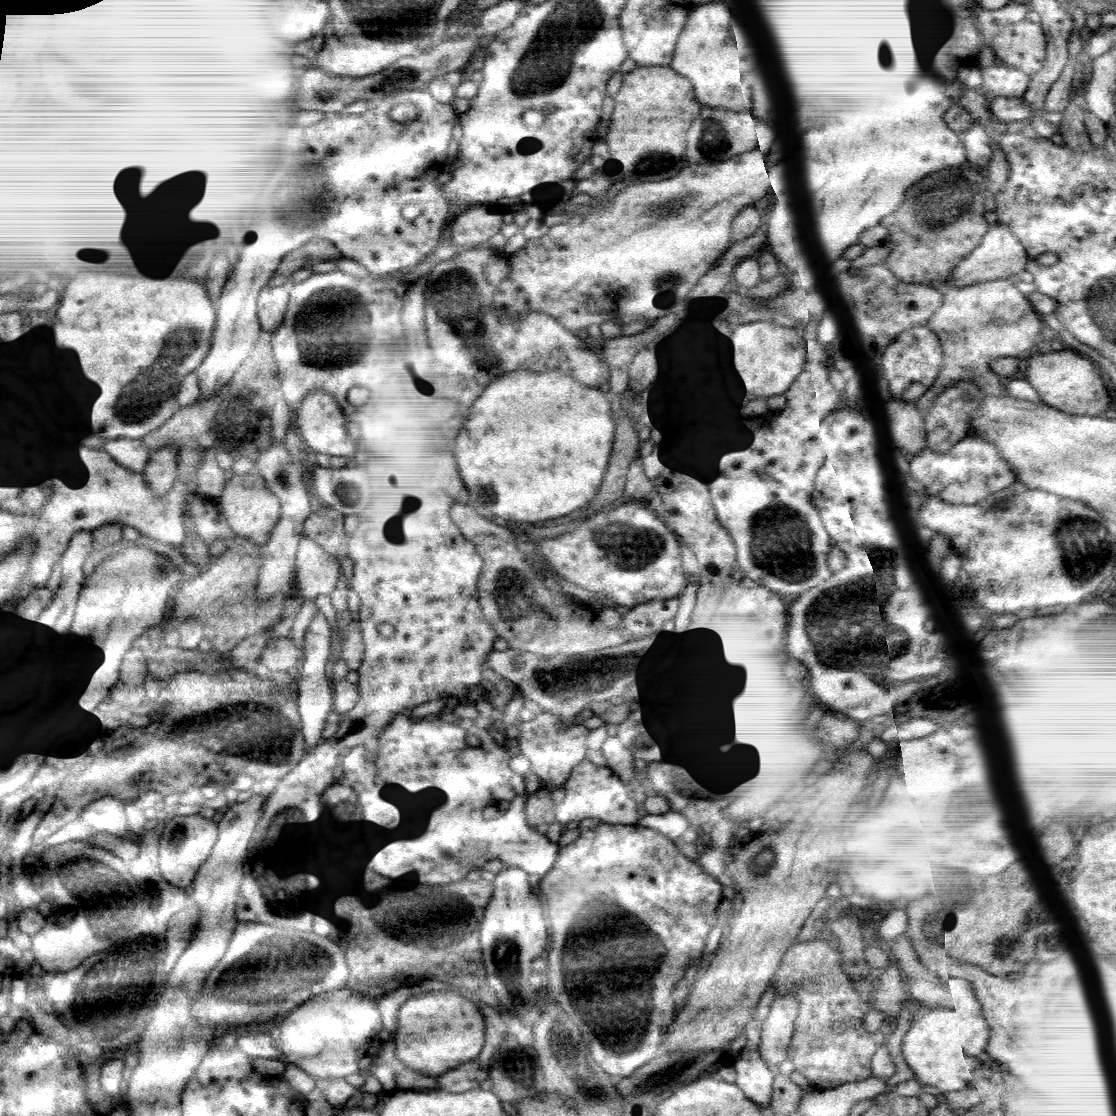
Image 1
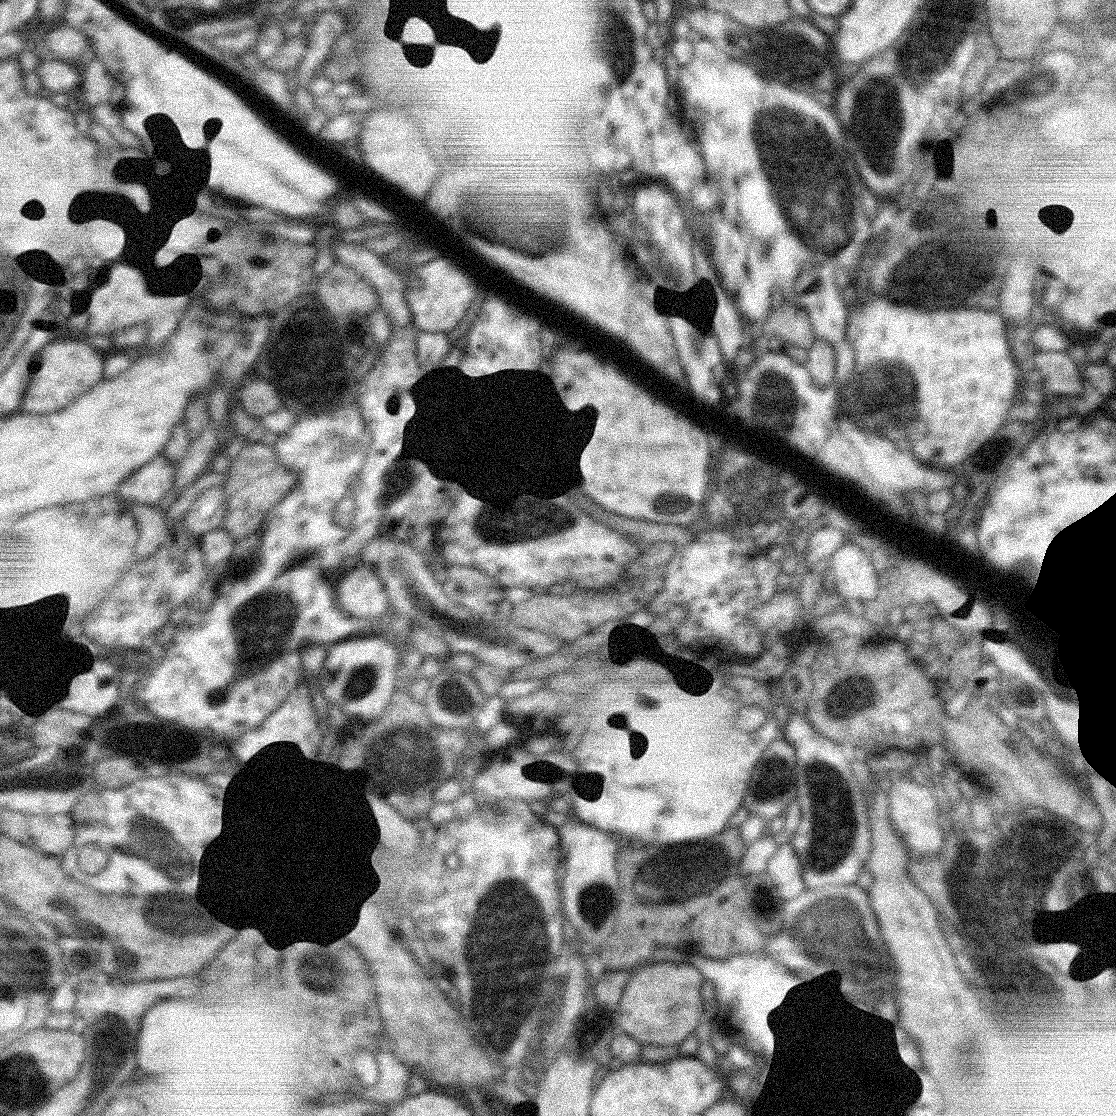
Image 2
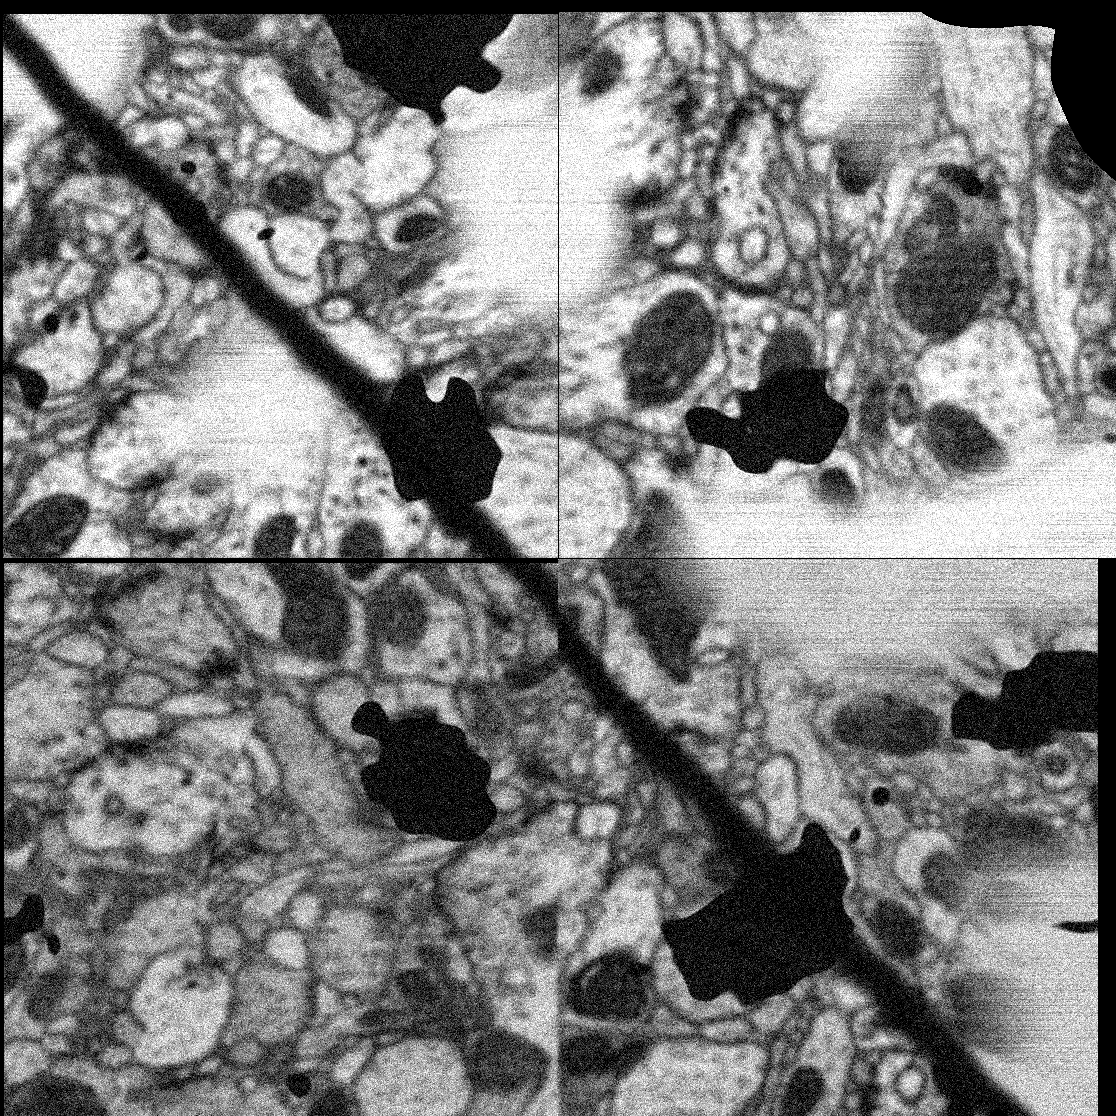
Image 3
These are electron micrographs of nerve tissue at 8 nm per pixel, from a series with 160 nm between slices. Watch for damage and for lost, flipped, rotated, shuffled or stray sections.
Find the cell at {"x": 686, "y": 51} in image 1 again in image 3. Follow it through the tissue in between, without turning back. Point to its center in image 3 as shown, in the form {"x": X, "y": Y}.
{"x": 387, "y": 168}

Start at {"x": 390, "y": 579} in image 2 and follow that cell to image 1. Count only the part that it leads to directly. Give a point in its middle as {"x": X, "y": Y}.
{"x": 565, "y": 684}

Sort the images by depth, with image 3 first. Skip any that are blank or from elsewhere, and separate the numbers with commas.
3, 1, 2

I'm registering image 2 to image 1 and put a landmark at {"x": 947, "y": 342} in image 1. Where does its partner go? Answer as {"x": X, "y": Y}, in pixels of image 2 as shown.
{"x": 169, "y": 316}

